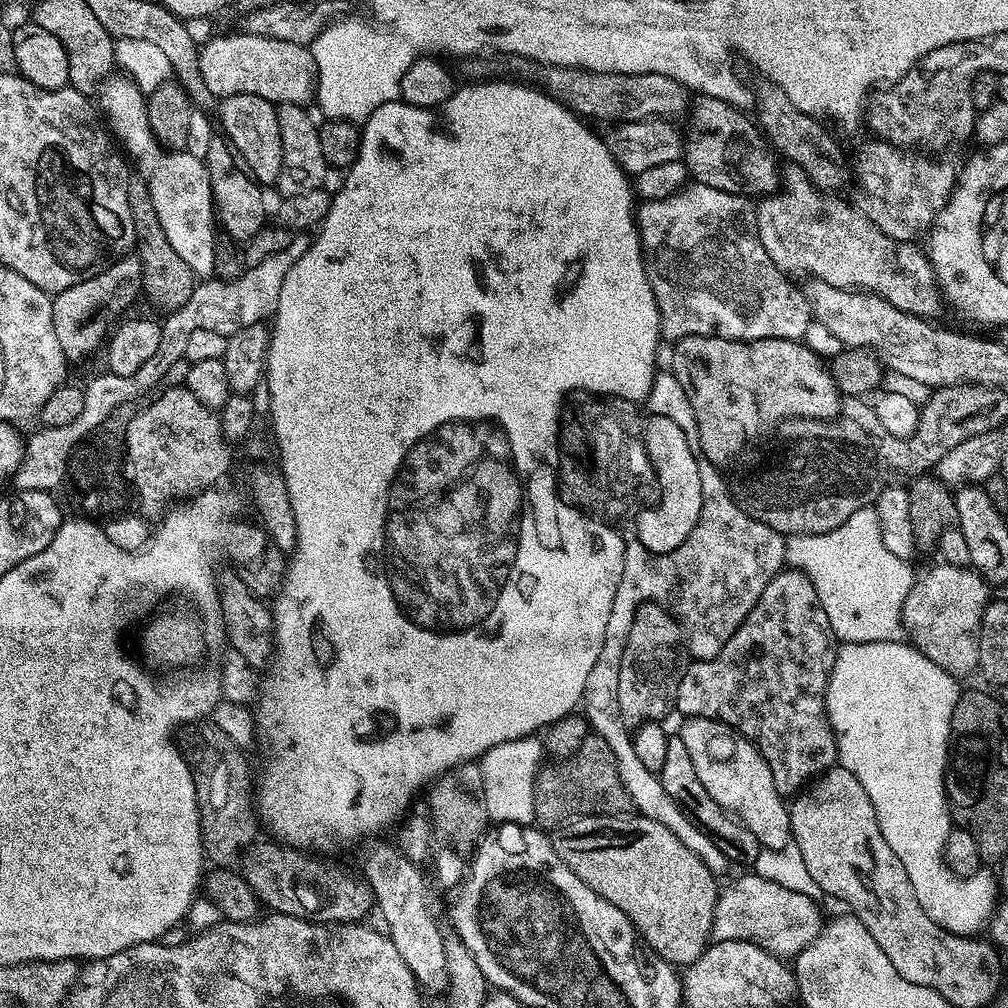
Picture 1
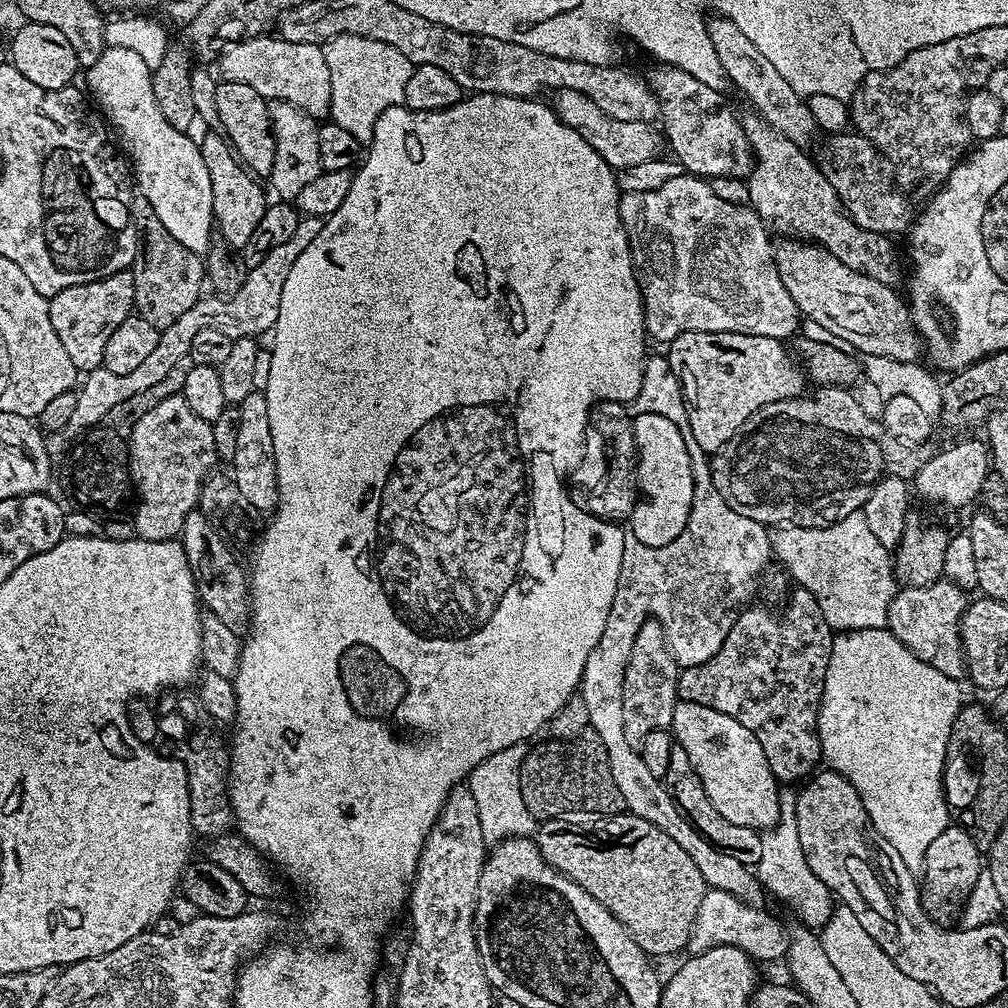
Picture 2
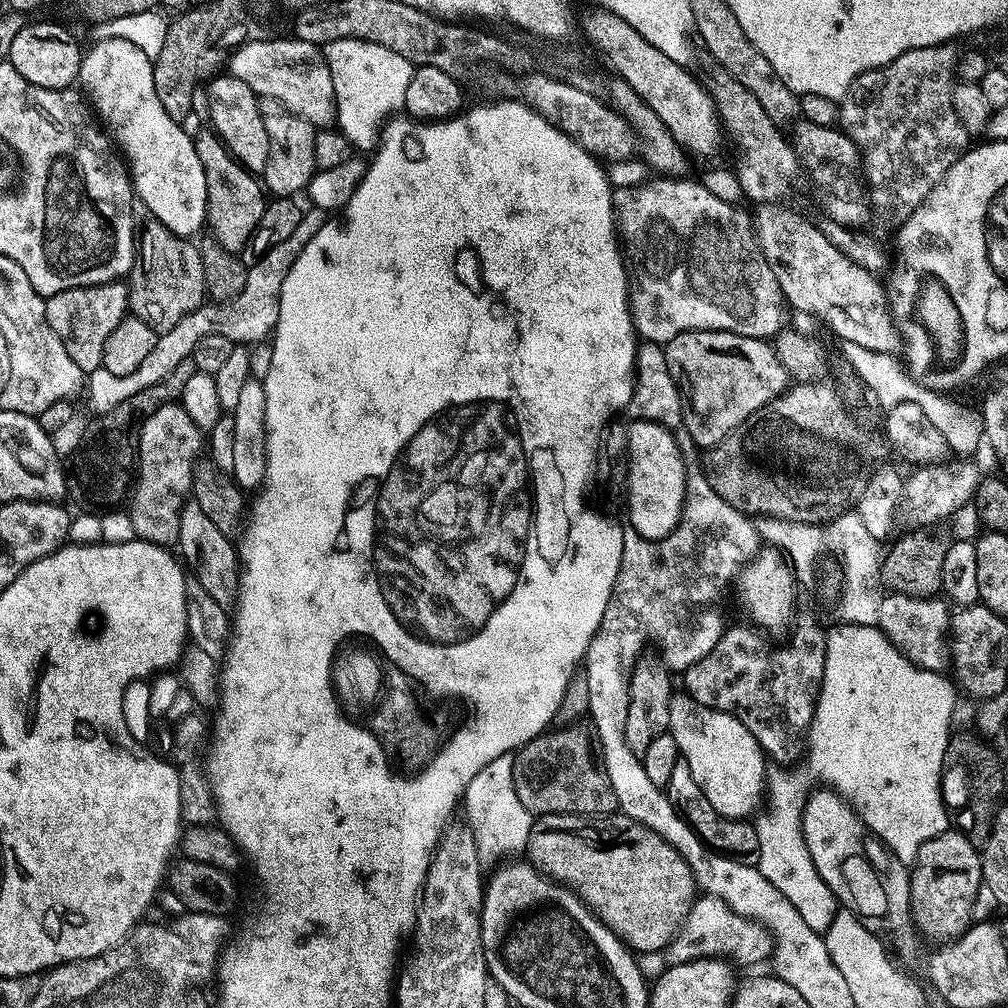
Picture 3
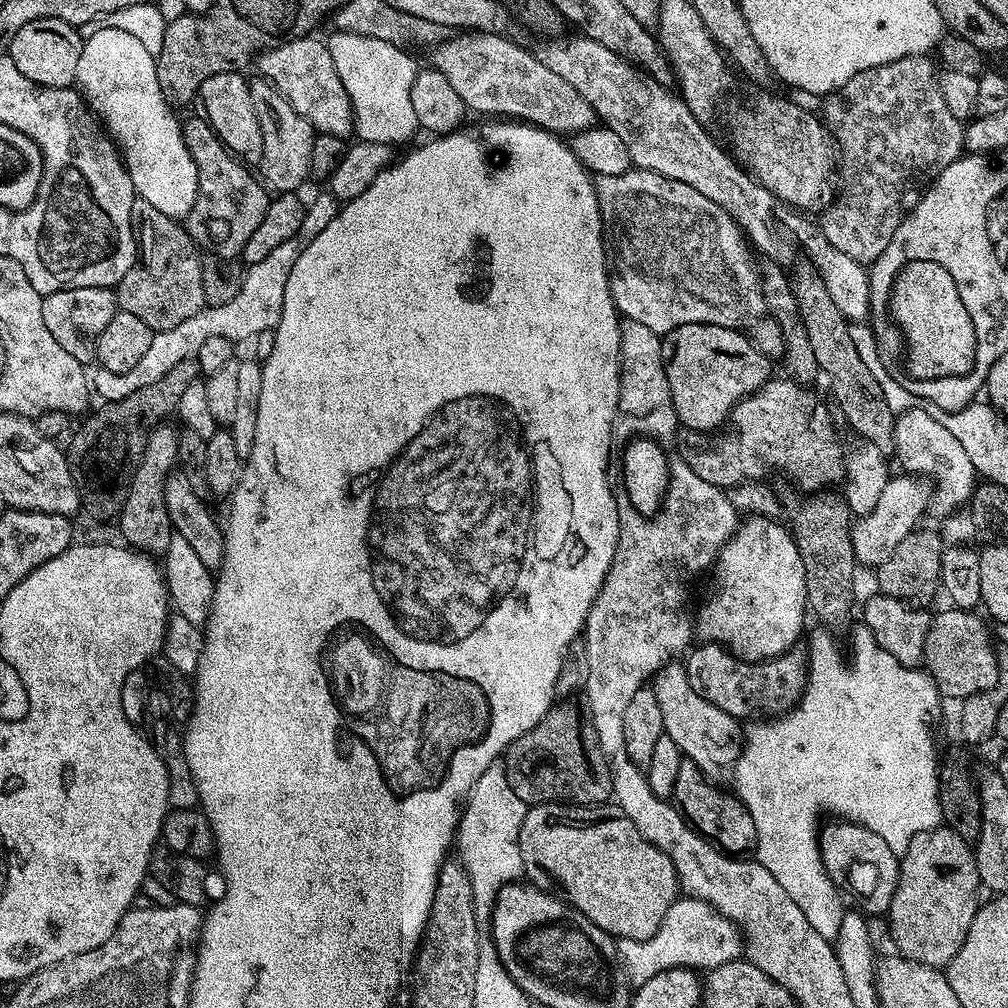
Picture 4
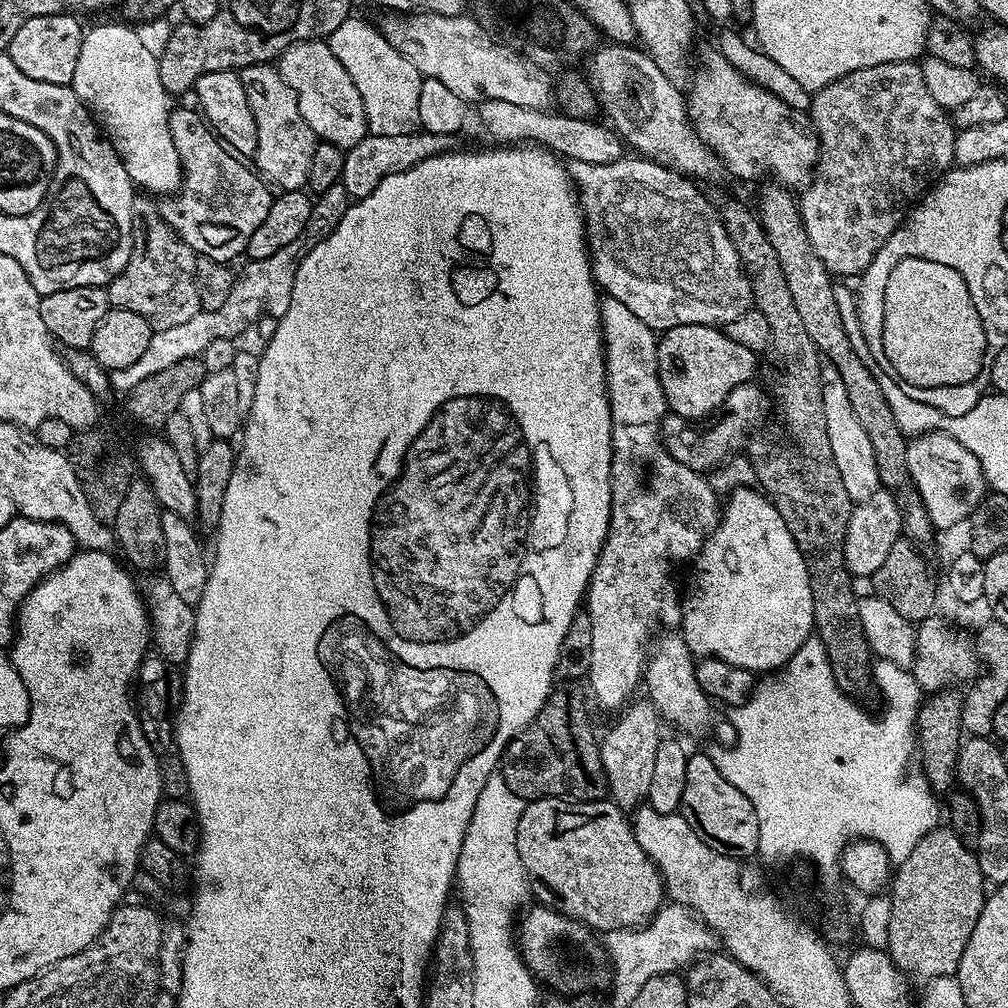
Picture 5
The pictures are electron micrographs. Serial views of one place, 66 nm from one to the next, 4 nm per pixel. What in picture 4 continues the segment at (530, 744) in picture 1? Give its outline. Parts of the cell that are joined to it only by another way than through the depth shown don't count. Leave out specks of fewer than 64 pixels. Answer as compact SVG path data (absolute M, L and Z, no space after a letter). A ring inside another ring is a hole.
M500 762L489 766L482 774L482 778L478 778L478 782L468 793L467 801L460 814L460 823L454 840L458 848L460 844L458 859L470 878L470 886L474 894L476 919L481 922L491 921L492 907L496 901L496 895L500 893L504 886L521 879L524 863L520 853L520 831L528 810L529 805L524 804L522 798L518 798L518 794L514 794L514 790L510 790L510 782L506 782L506 770L503 763Z

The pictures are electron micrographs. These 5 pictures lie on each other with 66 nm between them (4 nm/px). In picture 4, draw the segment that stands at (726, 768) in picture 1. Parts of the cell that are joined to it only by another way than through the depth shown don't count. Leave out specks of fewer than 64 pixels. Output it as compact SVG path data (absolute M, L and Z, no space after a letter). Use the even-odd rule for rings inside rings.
M683 663L665 664L656 673L650 687L654 690L658 707L662 710L664 735L674 738L674 746L678 746L678 750L687 759L693 760L705 774L713 774L719 768L731 769L735 765L738 745L742 740L741 725L733 716L726 714L726 710L718 710L718 706L706 702L706 698L694 694Z

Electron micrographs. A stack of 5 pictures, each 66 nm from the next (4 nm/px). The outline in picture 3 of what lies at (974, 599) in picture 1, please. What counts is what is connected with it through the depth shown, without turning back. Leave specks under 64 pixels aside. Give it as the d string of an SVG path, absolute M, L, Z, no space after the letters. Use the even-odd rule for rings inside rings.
M888 592L881 595L875 625L911 664L931 672L943 673L946 668L946 635L949 623L950 608L943 599L923 600L906 594Z

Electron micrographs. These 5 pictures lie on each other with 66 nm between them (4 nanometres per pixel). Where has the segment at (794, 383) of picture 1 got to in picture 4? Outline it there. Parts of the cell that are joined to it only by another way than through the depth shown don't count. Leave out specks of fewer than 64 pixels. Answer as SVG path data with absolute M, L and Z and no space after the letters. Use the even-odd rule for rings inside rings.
M713 324L678 326L661 339L660 345L676 419L685 429L694 432L708 434L719 429L727 421L729 412L736 407L737 402L745 400L770 379L768 359L752 345L751 339L743 331L734 328L723 328Z

